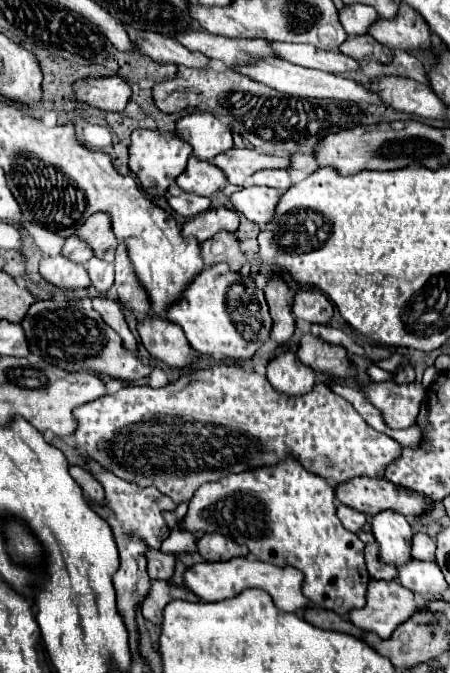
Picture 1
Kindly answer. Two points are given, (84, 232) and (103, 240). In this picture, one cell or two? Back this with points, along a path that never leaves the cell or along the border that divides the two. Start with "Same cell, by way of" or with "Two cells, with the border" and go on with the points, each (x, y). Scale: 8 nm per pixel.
Same cell, by way of (94, 236)

